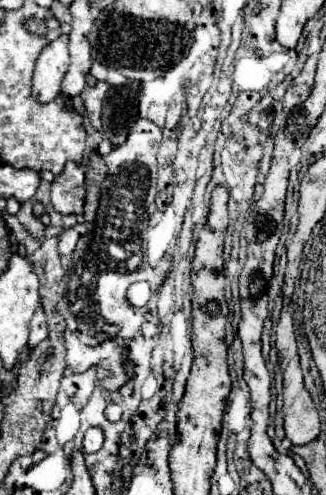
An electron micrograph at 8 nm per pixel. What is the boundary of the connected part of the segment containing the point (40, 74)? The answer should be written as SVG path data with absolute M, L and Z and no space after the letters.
M61 35L53 45L47 45L37 59L33 73L33 97L39 103L49 103L61 93L63 75L69 69L69 51L67 35Z

